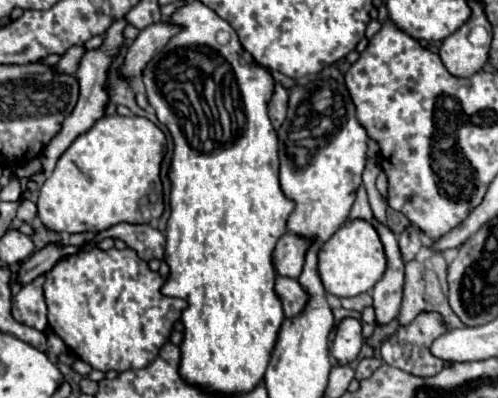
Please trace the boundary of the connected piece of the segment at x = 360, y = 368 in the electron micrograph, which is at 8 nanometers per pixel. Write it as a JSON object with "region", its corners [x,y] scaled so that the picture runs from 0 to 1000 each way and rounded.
{"region":[[[731,899],[719,910],[715,920],[715,955],[735,955],[747,945],[747,935],[767,915],[767,905],[759,899]]]}

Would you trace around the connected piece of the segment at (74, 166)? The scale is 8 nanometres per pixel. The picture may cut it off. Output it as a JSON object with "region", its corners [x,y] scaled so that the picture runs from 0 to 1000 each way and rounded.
{"region":[[[205,291],[177,332],[161,337],[141,372],[120,392],[104,442],[84,462],[76,492],[76,548],[84,563],[112,583],[205,583],[241,558],[297,563],[301,548],[321,548],[329,533],[329,487],[321,457],[325,367],[333,347],[325,327],[297,296],[281,291]]]}

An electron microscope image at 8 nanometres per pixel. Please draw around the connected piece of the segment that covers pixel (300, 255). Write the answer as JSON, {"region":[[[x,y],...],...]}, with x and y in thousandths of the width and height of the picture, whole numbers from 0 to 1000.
{"region":[[[574,583],[550,628],[550,668],[562,693],[582,693],[598,698],[606,688],[610,658],[614,658],[614,633],[622,623],[622,598]]]}

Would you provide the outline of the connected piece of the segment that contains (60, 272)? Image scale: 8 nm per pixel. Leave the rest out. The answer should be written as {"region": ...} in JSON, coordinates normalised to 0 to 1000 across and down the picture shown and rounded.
{"region":[[[265,623],[157,633],[116,658],[88,693],[84,724],[100,824],[149,894],[201,935],[249,935],[305,915],[373,774],[365,749],[337,749],[321,734],[329,698],[305,683]]]}

